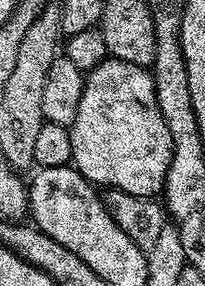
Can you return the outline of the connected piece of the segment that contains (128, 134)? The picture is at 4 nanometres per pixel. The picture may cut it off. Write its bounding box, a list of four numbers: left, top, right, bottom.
[70,58,172,199]

